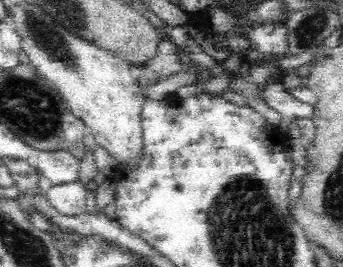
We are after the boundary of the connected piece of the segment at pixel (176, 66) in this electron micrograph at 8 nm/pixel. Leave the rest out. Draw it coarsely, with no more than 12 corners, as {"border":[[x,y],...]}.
{"border":[[163,23],[166,36],[159,38],[158,52],[141,72],[142,89],[158,79],[183,70],[178,47],[168,35]]}

